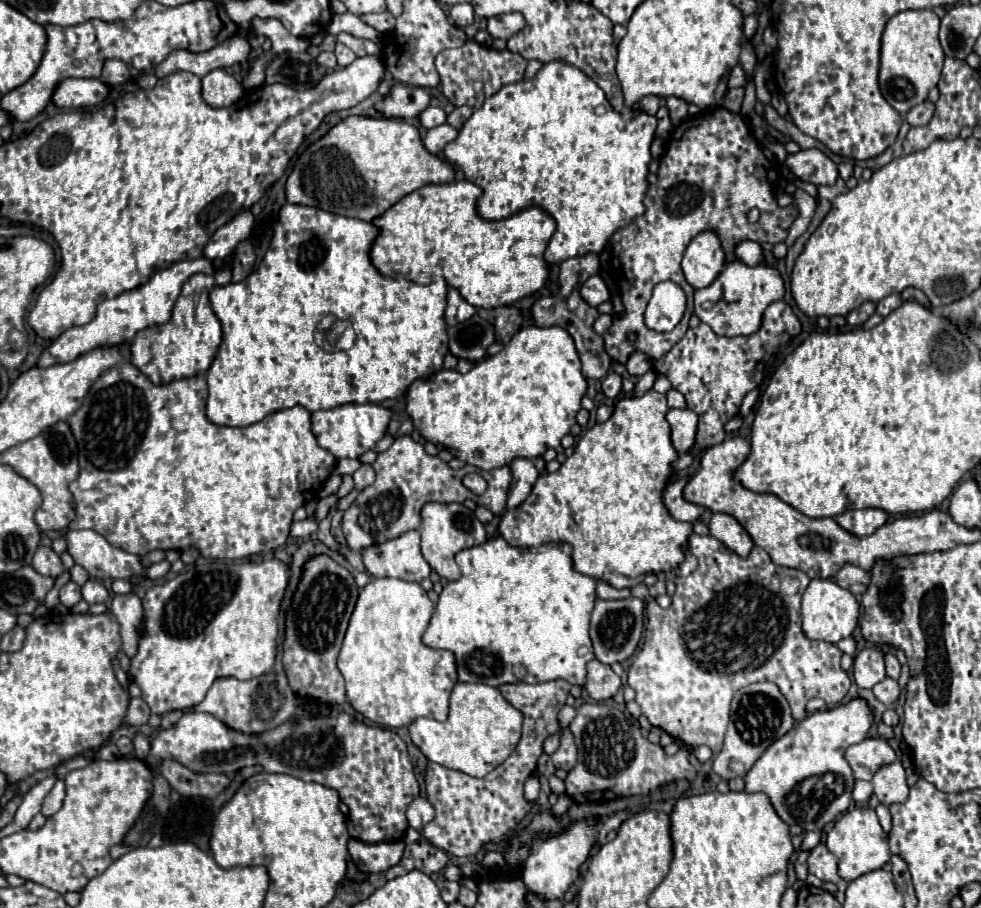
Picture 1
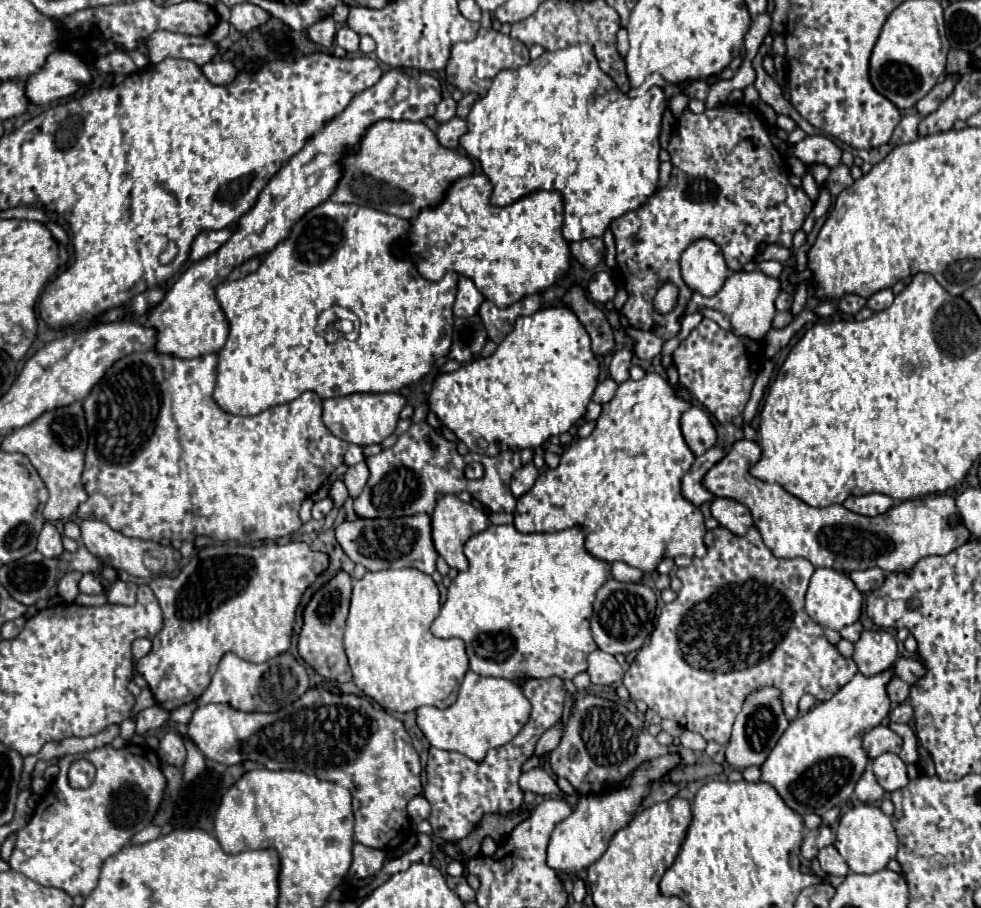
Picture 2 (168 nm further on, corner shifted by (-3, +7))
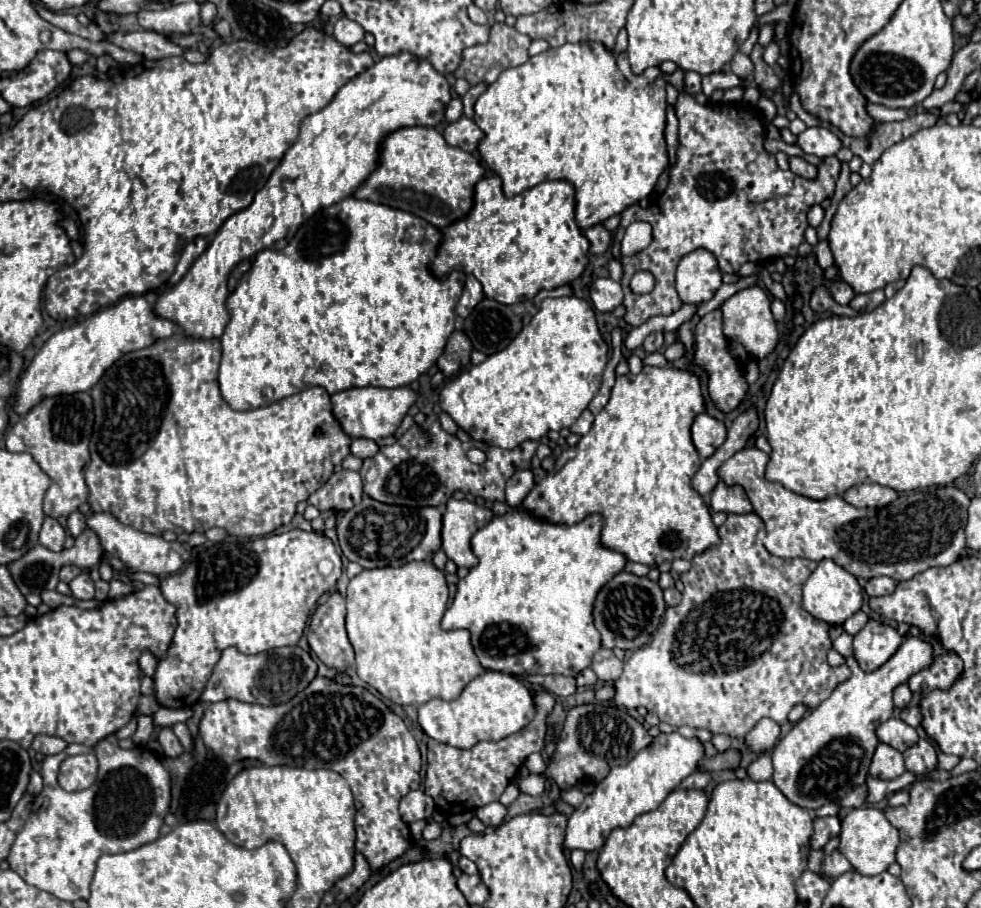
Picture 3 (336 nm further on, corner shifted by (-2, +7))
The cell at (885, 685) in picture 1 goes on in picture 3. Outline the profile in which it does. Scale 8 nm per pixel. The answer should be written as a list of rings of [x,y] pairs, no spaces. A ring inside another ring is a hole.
[[[902,683],[902,685],[898,685],[898,687],[894,689],[894,705],[896,705],[898,709],[906,707],[906,705],[910,703],[910,699],[912,699],[912,691],[908,689],[906,683]]]

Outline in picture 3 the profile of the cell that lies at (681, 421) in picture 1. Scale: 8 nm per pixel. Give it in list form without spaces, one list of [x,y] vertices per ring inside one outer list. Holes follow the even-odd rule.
[[[700,413],[692,423],[692,441],[702,459],[710,457],[726,439],[726,427],[722,421]]]

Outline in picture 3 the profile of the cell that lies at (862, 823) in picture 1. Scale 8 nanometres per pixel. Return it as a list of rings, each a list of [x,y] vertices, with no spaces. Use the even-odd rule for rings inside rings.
[[[858,807],[852,809],[842,819],[842,833],[840,833],[840,847],[838,851],[852,863],[852,867],[862,875],[878,875],[888,869],[896,861],[896,849],[900,845],[898,829],[886,819],[880,809],[874,807]]]

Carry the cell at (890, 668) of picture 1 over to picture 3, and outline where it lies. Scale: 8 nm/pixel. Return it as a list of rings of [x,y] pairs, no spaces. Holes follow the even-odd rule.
[[[944,653],[934,659],[934,663],[908,679],[908,687],[914,693],[928,693],[930,689],[948,689],[958,673],[962,671],[962,661],[954,653]]]

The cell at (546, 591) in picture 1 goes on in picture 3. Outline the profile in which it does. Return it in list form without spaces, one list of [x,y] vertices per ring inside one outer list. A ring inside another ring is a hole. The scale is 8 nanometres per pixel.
[[[510,509],[506,515],[502,517],[494,517],[488,525],[484,525],[482,529],[476,531],[476,535],[472,537],[470,545],[472,545],[472,553],[478,557],[478,565],[470,569],[470,573],[458,581],[458,591],[456,597],[452,601],[452,605],[446,609],[440,627],[444,631],[454,631],[454,629],[468,629],[472,635],[472,647],[474,653],[478,655],[478,661],[484,669],[490,671],[502,671],[508,675],[550,675],[550,673],[560,673],[560,675],[570,675],[576,677],[582,669],[590,667],[592,663],[592,655],[600,649],[600,633],[592,623],[592,605],[596,599],[596,593],[602,589],[602,585],[606,581],[610,581],[610,577],[614,577],[616,573],[622,571],[622,565],[626,565],[626,557],[610,551],[606,547],[600,545],[600,529],[602,529],[602,517],[600,515],[590,515],[584,521],[576,523],[576,525],[552,525],[546,521],[536,521],[538,517],[532,517],[530,513],[522,511],[522,509]]]

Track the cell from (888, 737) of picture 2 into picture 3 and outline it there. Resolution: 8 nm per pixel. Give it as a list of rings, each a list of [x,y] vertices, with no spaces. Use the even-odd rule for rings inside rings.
[[[892,717],[892,719],[884,721],[882,725],[878,725],[876,737],[878,737],[880,743],[886,743],[886,745],[898,749],[900,753],[906,751],[906,747],[910,747],[910,745],[914,745],[918,741],[916,729],[910,727],[910,725],[906,725],[898,717]]]

